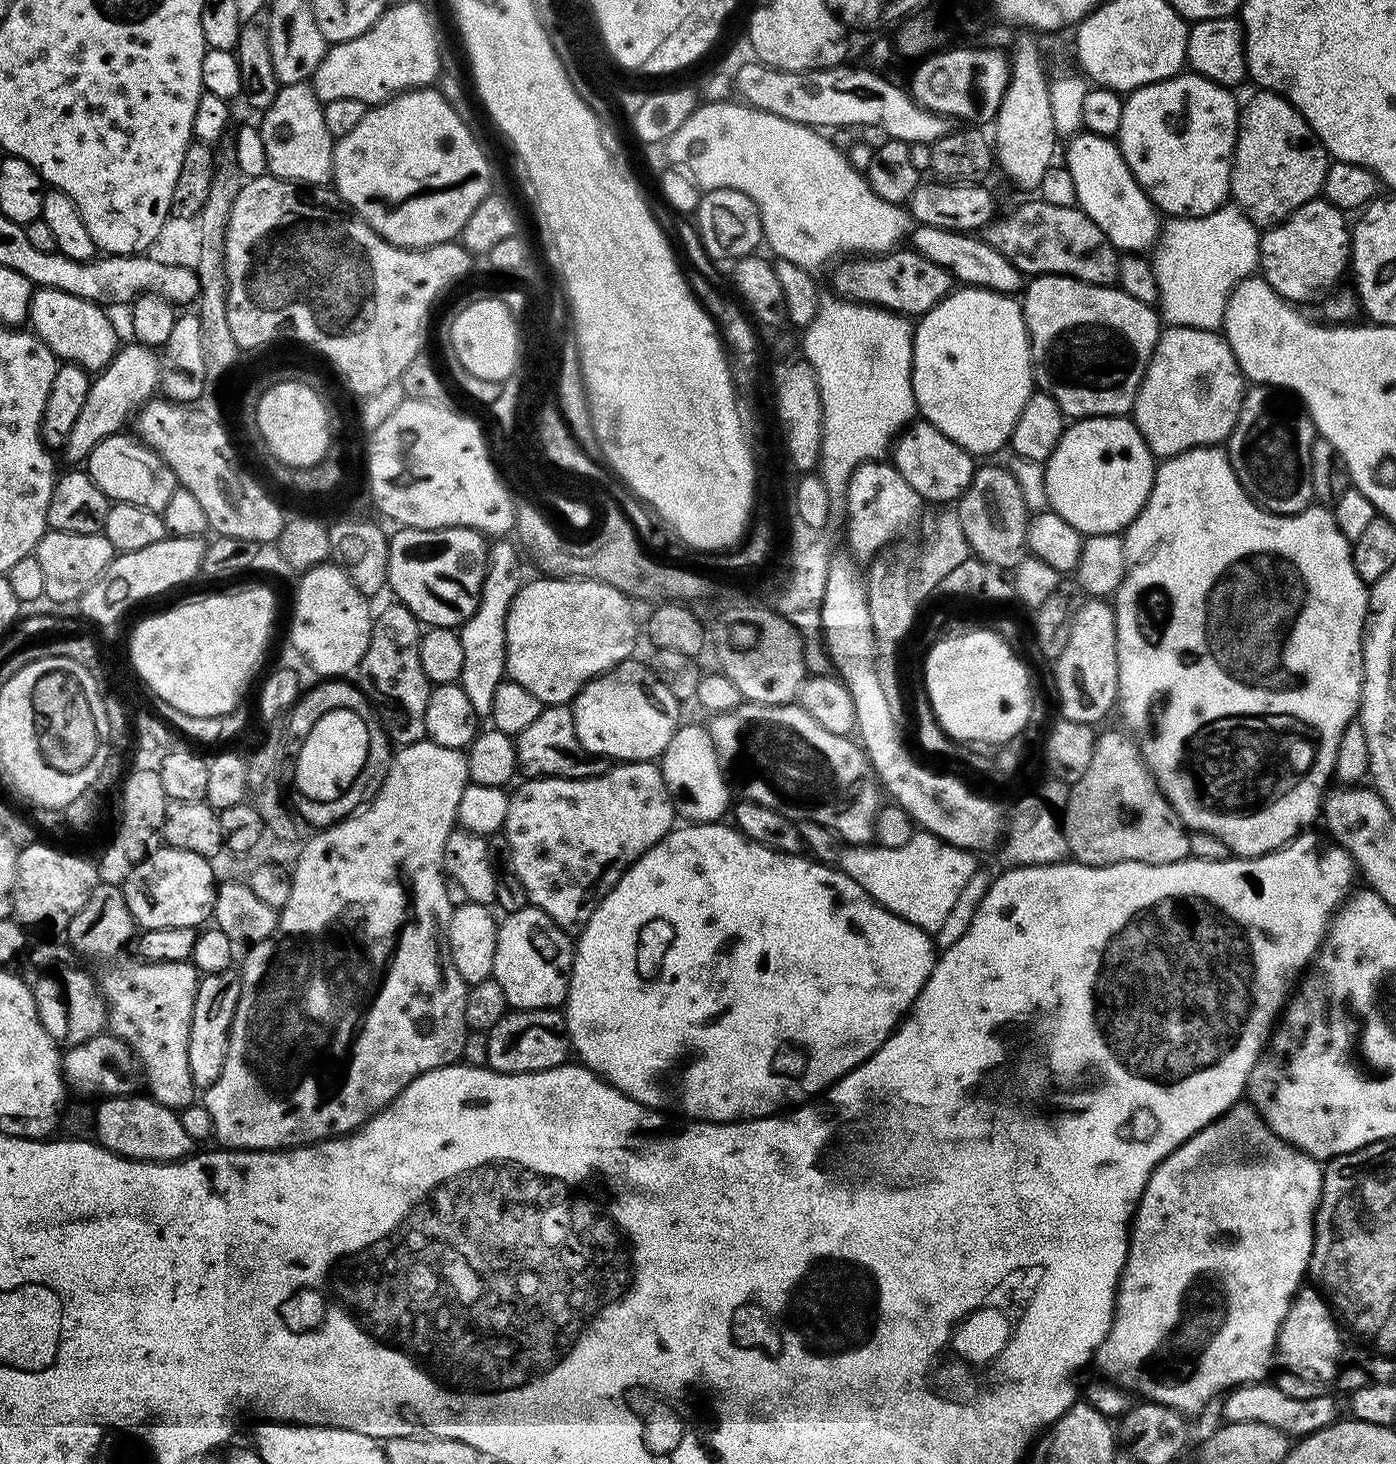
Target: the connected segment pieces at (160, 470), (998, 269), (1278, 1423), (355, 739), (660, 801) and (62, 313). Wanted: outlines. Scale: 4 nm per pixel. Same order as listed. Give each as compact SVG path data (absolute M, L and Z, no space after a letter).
M117 434L107 436L89 454L86 471L92 481L108 495L112 502L130 502L134 506L146 506L150 510L163 513L170 494L178 487L176 475L166 466L166 462L157 452L148 447L135 435Z
M916 224L910 232L911 240L911 247L915 252L930 258L930 262L951 272L961 285L991 288L993 292L1005 294L1016 294L1021 291L1022 273L1020 269L998 250L994 250L984 243L983 239L977 238L975 235L966 232L949 232L947 228L929 224Z
M1253 1382L1231 1389L1224 1397L1222 1412L1229 1423L1255 1421L1257 1425L1278 1429L1292 1438L1303 1438L1329 1428L1337 1421L1336 1402L1330 1396L1296 1398L1268 1385L1268 1382Z
M348 708L332 710L314 724L294 762L295 787L310 800L338 799L367 767L369 731L361 716Z
M638 760L635 762L620 762L615 766L609 767L607 772L600 776L591 776L588 780L567 780L566 778L538 778L537 780L525 779L524 784L520 784L516 789L511 789L508 797L508 809L506 810L506 822L502 832L506 837L508 844L512 847L512 857L514 858L514 870L518 870L518 878L528 895L529 905L537 907L544 911L550 918L563 928L565 934L571 938L579 937L580 930L590 914L610 894L610 890L620 881L622 874L635 860L642 854L649 852L652 847L659 842L662 837L667 836L674 827L672 819L678 816L678 808L674 803L674 797L669 792L664 775L660 773L659 767L655 763L647 760Z
M36 288L28 308L28 322L39 339L57 358L64 362L78 364L89 373L96 374L112 363L112 359L120 348L116 328L105 312L107 311L101 305L90 303L89 300L78 298L76 295L68 294L65 291L54 290L53 288Z

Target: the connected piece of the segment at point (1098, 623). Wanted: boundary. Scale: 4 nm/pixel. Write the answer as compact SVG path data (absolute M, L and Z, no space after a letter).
M1088 598L1085 601L1081 608L1079 605L1072 612L1066 635L1063 637L1064 648L1054 660L1056 696L1060 699L1060 716L1065 721L1096 726L1118 704L1116 609L1104 598Z

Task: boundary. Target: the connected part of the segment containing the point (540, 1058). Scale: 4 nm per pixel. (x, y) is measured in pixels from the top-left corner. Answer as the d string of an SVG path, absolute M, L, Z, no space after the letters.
M559 1009L510 1010L486 1034L486 1059L491 1070L504 1075L544 1072L567 1063L571 1055L567 1024Z

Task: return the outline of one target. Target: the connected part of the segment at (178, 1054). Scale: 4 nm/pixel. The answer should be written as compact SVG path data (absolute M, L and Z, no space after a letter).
M135 959L120 960L98 976L107 1004L107 1027L139 1060L147 1095L162 1106L183 1110L194 1100L188 1043L198 972L188 962Z

